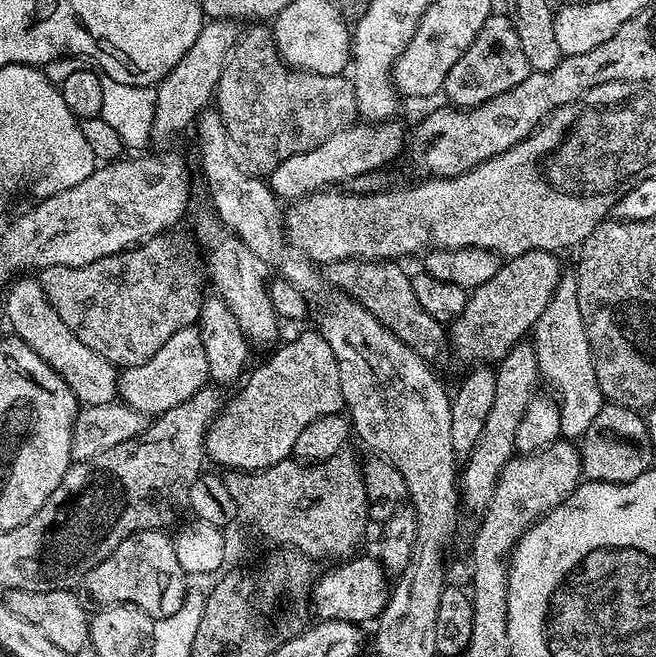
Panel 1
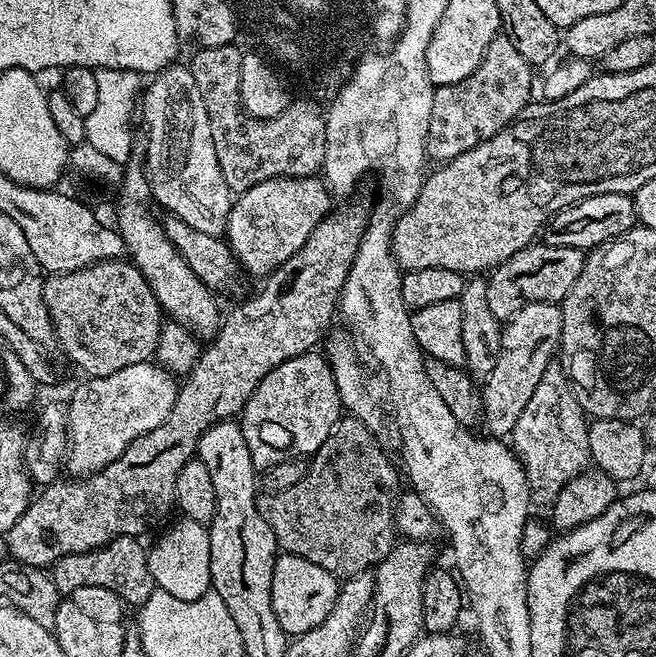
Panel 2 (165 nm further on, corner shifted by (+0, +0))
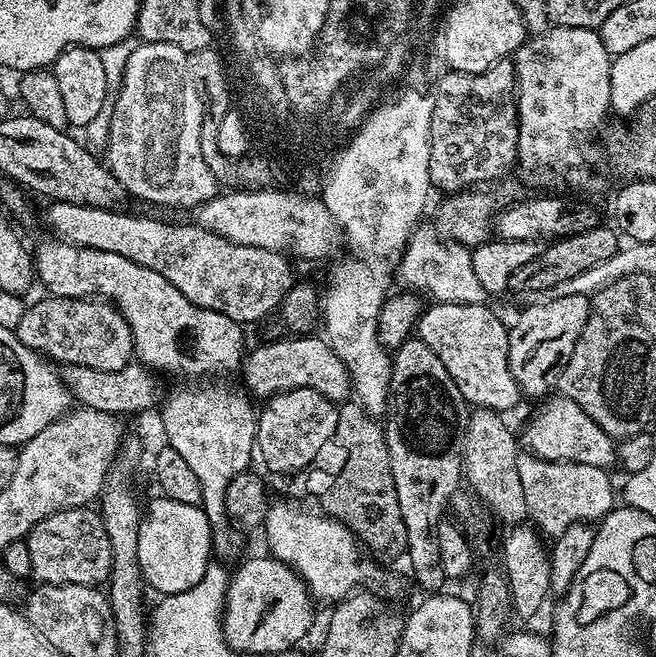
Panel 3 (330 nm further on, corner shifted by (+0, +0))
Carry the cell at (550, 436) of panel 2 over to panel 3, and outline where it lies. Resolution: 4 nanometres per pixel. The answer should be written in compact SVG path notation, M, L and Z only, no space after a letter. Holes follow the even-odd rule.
M521 454L516 463L516 469L518 470L518 479L522 482L522 490L526 490L526 506L531 523L545 537L560 536L567 528L575 524L599 522L614 507L612 480L607 476L609 473L598 466L580 465L572 461L543 460L543 458L533 454Z

